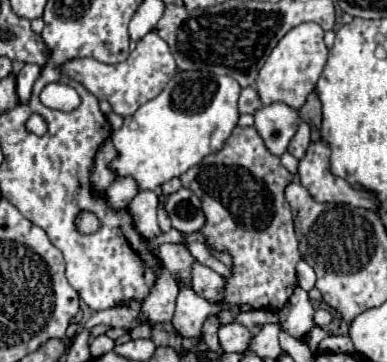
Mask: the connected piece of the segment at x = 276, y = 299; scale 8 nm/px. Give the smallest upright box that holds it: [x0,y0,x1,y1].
[180,126,300,310]

